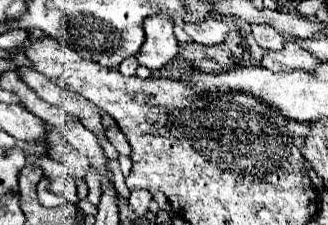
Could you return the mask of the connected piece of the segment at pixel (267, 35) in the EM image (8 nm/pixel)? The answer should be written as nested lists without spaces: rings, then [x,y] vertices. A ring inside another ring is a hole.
[[[254,24],[252,34],[254,34],[258,46],[264,50],[282,50],[282,46],[286,42],[286,38],[278,30],[274,30],[272,26],[264,26],[264,24]]]

